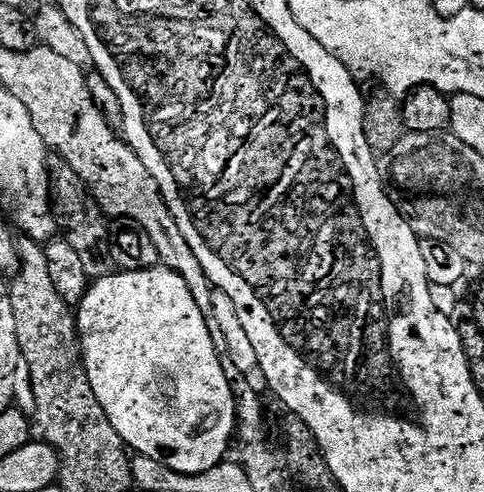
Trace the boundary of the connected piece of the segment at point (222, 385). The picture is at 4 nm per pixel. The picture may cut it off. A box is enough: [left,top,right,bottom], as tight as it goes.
[77,266,237,475]

